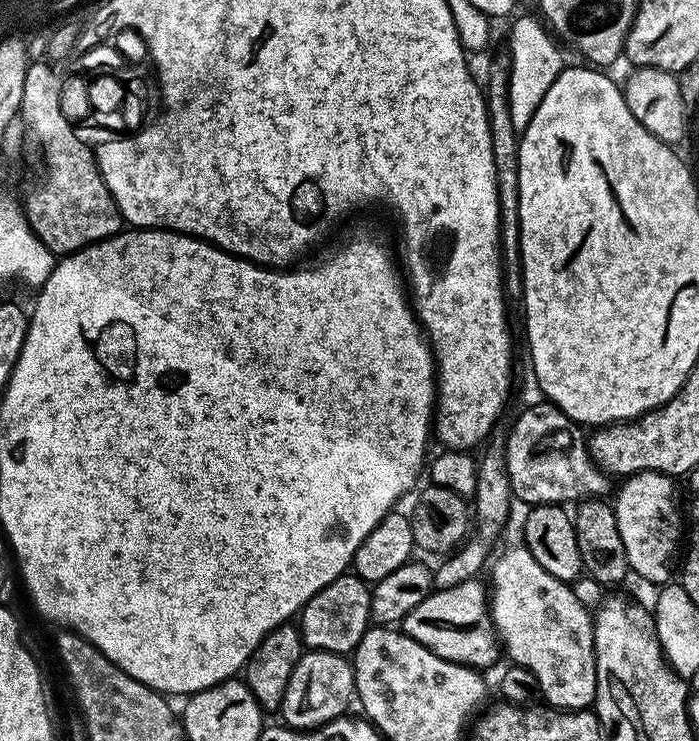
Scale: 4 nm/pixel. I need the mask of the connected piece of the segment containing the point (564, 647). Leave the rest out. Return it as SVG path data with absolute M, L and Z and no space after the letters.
M508 548L496 558L490 564L490 611L493 629L509 661L532 672L539 695L551 707L591 709L596 703L593 613L578 602L571 583L546 574L528 548Z

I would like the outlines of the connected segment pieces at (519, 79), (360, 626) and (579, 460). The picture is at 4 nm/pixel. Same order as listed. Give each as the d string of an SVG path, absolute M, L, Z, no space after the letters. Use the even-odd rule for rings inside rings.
M520 14L512 22L506 43L506 49L512 59L512 69L509 74L510 119L517 130L522 130L530 122L534 110L538 110L538 102L542 102L546 90L552 85L552 79L560 73L561 65L544 64L544 60L555 58L556 48L552 45L553 37L535 15Z
M355 574L339 576L334 582L318 590L318 594L307 600L298 613L298 629L303 647L313 652L355 653L358 642L362 642L373 623L371 594L369 581L361 580Z
M539 402L540 404L532 404L516 421L512 424L512 429L506 433L506 439L504 441L504 454L505 454L505 470L508 472L509 485L512 487L512 495L517 501L525 500L525 505L535 506L537 504L558 504L568 506L573 502L579 502L582 500L590 500L593 498L607 497L613 491L613 481L609 479L605 473L601 472L599 466L593 462L592 456L588 452L588 445L586 443L586 436L583 432L581 425L575 424L570 417L567 416L562 410L558 410L554 405L547 402Z

